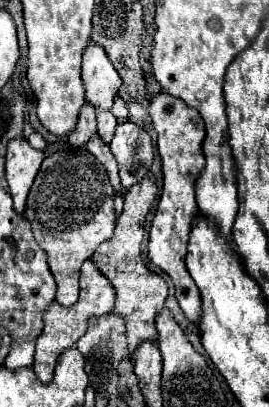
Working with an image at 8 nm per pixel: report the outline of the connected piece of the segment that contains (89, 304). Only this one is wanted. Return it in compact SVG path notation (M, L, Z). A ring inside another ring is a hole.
M87 260L83 262L83 268L81 268L81 294L79 294L79 300L65 308L57 302L53 302L45 314L43 314L43 332L39 334L37 338L37 346L35 346L35 364L33 364L33 370L37 374L37 378L41 382L51 382L53 378L53 368L55 368L55 362L57 362L57 356L67 350L67 348L73 348L75 342L85 334L87 330L87 320L91 316L97 316L97 314L107 314L113 310L113 302L115 302L115 290L111 286L111 282L97 270L97 266Z

